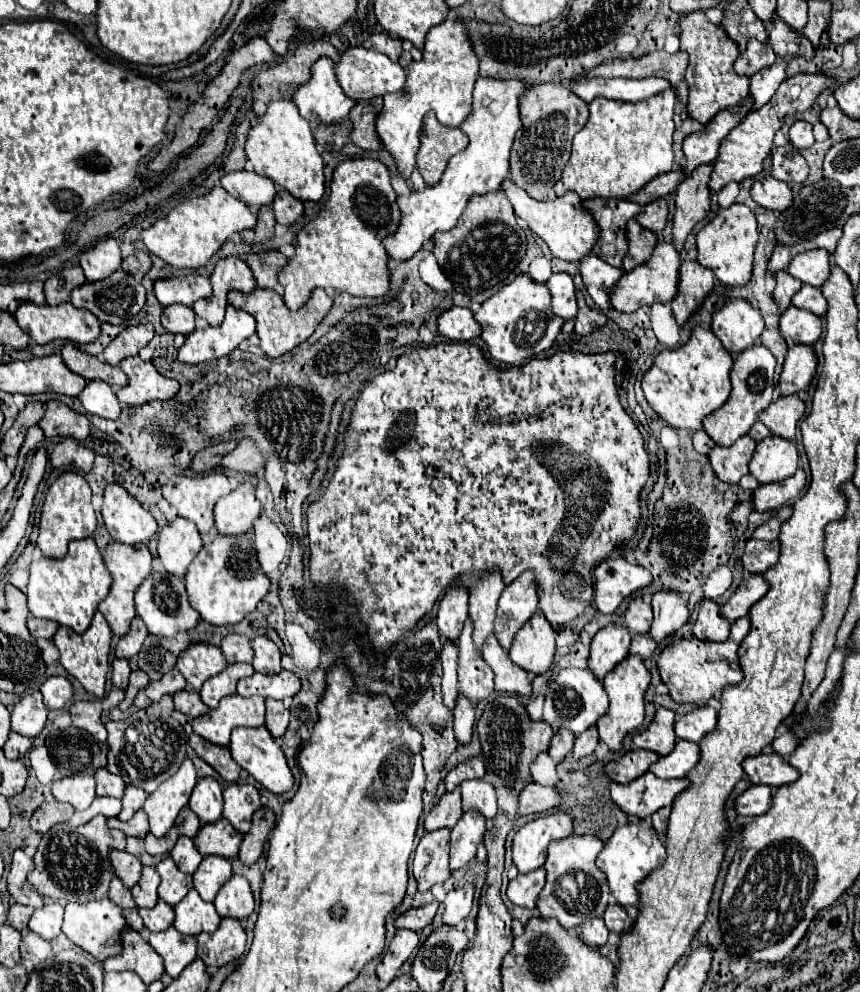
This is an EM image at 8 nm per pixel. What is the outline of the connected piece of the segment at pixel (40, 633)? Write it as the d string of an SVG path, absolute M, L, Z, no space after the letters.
M28 617L28 631L32 637L36 639L52 639L58 631L58 623L56 621L46 621L46 619L36 619L36 617Z

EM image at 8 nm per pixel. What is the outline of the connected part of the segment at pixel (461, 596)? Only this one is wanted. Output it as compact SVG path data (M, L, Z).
M464 587L450 589L438 607L436 625L440 629L440 637L452 639L456 643L466 619L468 619L468 591Z

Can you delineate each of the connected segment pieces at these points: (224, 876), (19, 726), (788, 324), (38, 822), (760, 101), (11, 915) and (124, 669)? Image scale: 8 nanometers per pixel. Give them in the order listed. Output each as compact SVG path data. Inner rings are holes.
M218 855L204 857L200 867L194 873L194 889L200 893L204 901L214 901L220 887L232 877L230 861Z
M40 691L26 695L20 703L12 707L12 731L24 737L38 737L46 725L48 709L42 703Z
M788 307L780 317L780 331L790 343L814 345L822 333L822 321L804 309Z
M52 801L52 803L42 803L32 819L30 819L30 827L36 831L36 833L46 833L52 825L56 823L62 823L62 821L68 821L72 817L74 809L68 805L68 803L60 803L60 801Z
M778 59L770 69L764 69L764 71L750 77L752 105L750 105L748 113L752 113L754 109L760 109L762 105L766 105L772 99L772 95L780 87L780 83L786 79L786 65L788 65L786 59Z
M12 905L8 911L8 923L16 929L20 929L22 933L28 931L28 919L32 915L32 907L24 907L24 905Z
M114 659L112 663L112 683L114 687L120 687L120 691L128 689L128 677L130 677L130 665L124 659Z

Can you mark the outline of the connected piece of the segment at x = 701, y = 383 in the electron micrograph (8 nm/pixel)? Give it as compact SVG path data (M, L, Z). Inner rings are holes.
M696 327L692 331L690 341L674 351L662 351L652 367L644 373L642 391L650 407L672 427L688 429L690 433L702 429L702 419L712 415L718 407L724 405L728 399L732 385L730 385L730 371L732 371L732 357L722 347L720 339L710 331Z

